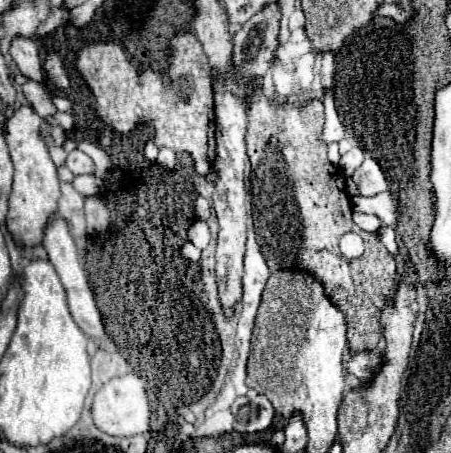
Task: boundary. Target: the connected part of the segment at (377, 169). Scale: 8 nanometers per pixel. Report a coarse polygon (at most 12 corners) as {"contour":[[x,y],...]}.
{"contour":[[371,156],[353,172],[361,196],[387,190],[385,174]]}

